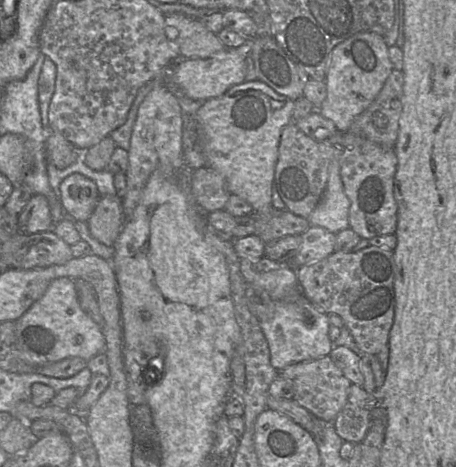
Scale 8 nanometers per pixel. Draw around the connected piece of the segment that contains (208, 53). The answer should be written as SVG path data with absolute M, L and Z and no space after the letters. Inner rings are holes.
M165 15L165 33L178 45L183 59L207 59L226 49L216 34L186 15Z

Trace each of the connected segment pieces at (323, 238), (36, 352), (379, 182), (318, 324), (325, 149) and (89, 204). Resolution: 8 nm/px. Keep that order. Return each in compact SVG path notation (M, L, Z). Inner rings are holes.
M310 226L301 234L301 243L291 263L300 268L318 262L335 252L336 234L325 228Z
M68 277L53 280L43 296L15 321L18 349L26 361L43 366L70 357L89 361L97 354L106 353L106 340L101 327L81 308L74 281Z
M351 132L343 134L343 153L339 159L344 192L350 201L349 227L363 239L395 234L398 207L394 198L397 170L394 148L385 148Z
M301 292L300 296L290 301L274 301L275 312L270 320L261 322L261 329L268 342L270 362L276 370L327 356L332 351L329 338L331 326L328 315L316 308Z
M295 123L281 133L275 167L275 186L286 209L305 219L320 202L325 191L333 149L328 140L316 141L304 134Z
M80 173L67 176L60 184L59 200L72 221L86 222L100 197L97 185Z

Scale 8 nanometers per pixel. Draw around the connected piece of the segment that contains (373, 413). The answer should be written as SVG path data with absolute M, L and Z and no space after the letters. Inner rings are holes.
M352 384L346 405L333 421L337 434L352 443L362 443L370 422L383 415L378 400L362 387Z

